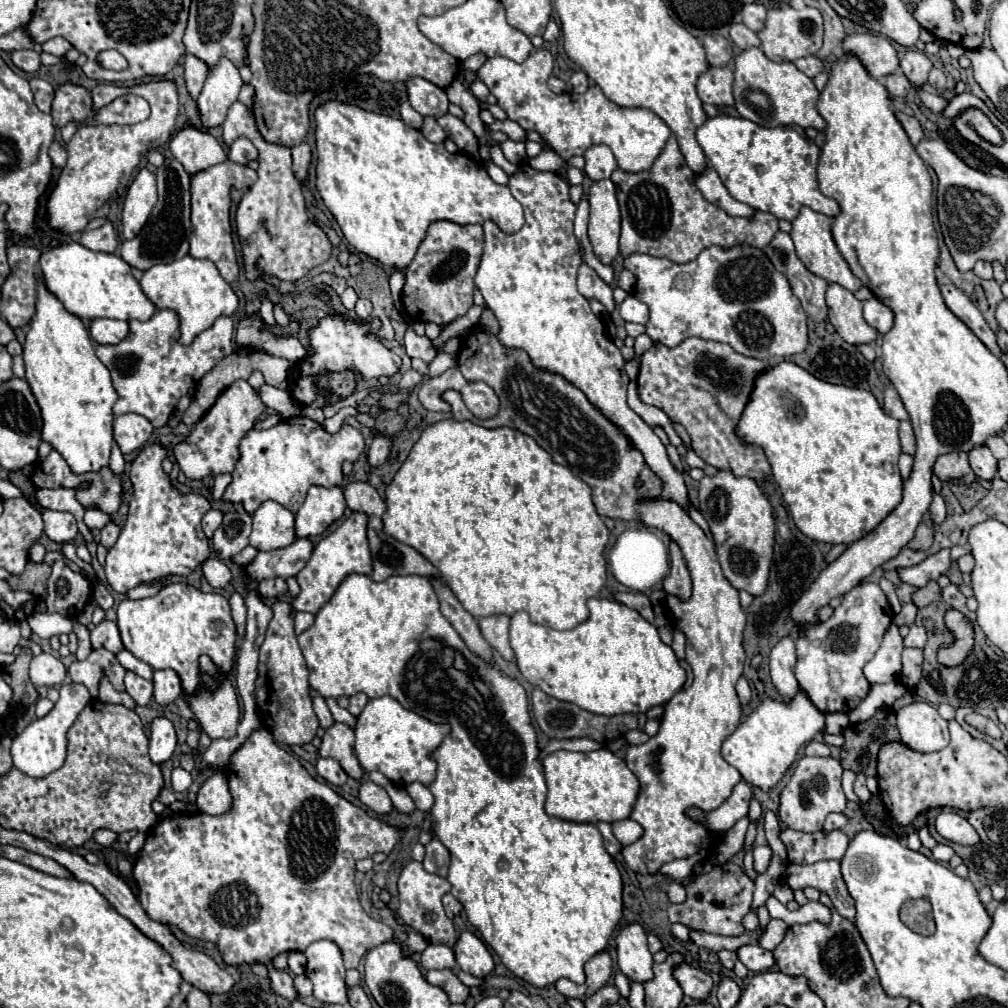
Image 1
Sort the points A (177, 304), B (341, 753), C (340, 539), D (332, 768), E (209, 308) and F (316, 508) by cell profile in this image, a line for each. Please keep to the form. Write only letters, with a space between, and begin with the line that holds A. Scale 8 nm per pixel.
A E
B
C
D
F

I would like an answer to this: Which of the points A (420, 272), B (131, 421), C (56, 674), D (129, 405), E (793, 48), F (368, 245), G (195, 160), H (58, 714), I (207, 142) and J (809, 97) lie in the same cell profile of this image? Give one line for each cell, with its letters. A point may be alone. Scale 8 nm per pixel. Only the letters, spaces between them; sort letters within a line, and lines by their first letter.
A
B
C
D
E
F
G I
H
J

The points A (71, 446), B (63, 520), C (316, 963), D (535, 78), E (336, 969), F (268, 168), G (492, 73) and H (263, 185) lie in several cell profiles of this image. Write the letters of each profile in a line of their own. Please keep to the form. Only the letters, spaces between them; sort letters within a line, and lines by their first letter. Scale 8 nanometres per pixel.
A
B
C E
D G
F H

